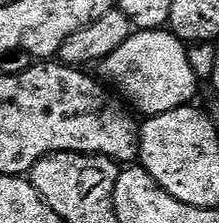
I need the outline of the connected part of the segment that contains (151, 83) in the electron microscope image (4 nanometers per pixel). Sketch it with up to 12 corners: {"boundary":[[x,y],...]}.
{"boundary":[[167,28],[132,33],[98,77],[143,116],[201,86]]}

